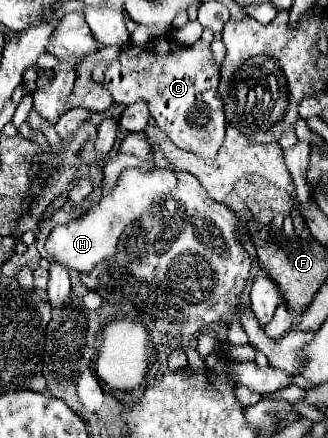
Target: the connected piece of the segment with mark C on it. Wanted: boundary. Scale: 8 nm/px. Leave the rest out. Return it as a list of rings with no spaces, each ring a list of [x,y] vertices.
[[[160,36],[142,48],[128,44],[120,50],[116,60],[98,64],[92,78],[122,106],[150,96],[150,116],[178,148],[212,160],[222,146],[226,116],[224,100],[218,92],[220,66],[214,62],[212,50],[204,40],[192,46],[178,46],[174,38]]]

